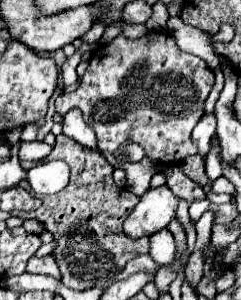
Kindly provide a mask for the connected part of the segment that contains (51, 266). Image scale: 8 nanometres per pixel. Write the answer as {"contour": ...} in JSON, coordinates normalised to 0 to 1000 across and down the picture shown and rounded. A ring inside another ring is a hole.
{"contour":[[[187,850],[187,857],[137,857],[112,883],[120,910],[170,910],[170,917],[212,917],[228,930],[253,930],[253,903],[245,883],[228,870],[220,850]]]}

